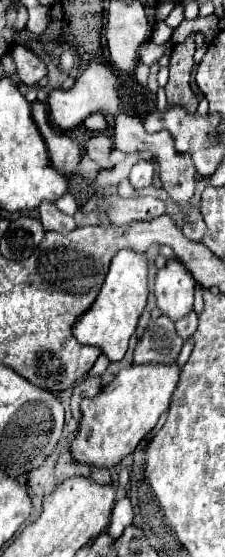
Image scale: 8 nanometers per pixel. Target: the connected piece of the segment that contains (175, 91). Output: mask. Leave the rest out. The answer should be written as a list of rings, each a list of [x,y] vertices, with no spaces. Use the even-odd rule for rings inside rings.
[[[192,33],[186,37],[186,41],[174,45],[172,55],[170,55],[170,79],[164,87],[168,103],[182,105],[190,113],[194,113],[198,107],[198,97],[194,95],[194,91],[190,87],[194,51],[196,51],[196,45],[194,45]]]

